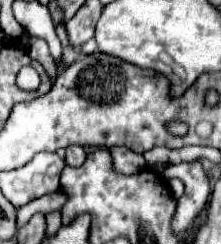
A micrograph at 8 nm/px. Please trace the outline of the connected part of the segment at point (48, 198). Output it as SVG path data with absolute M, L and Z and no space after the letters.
M54 192L28 202L18 210L18 224L26 224L26 218L34 216L36 213L48 214L49 212L60 210L66 202L66 195L62 192Z

